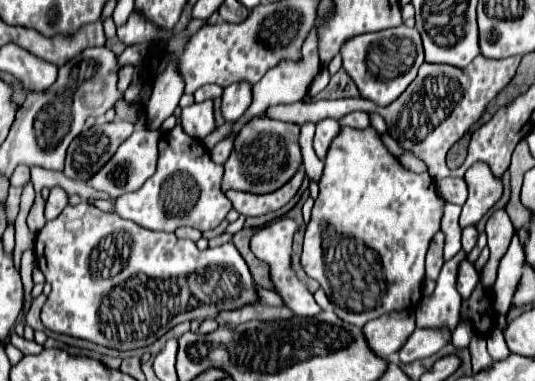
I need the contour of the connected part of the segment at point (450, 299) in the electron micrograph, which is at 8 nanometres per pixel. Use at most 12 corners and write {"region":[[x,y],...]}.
{"region":[[461,250],[443,264],[433,296],[415,310],[417,328],[455,330],[461,314],[457,292]]}

